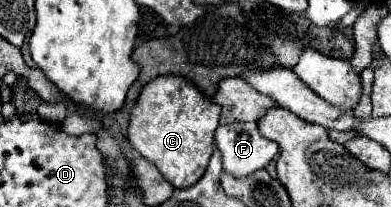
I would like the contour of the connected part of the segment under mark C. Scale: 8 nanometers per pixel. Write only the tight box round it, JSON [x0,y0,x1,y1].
[128,77,220,187]

